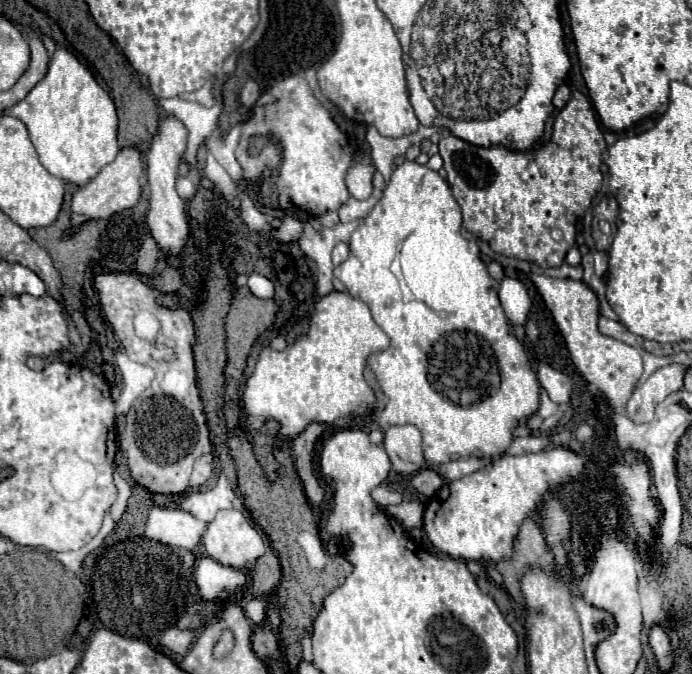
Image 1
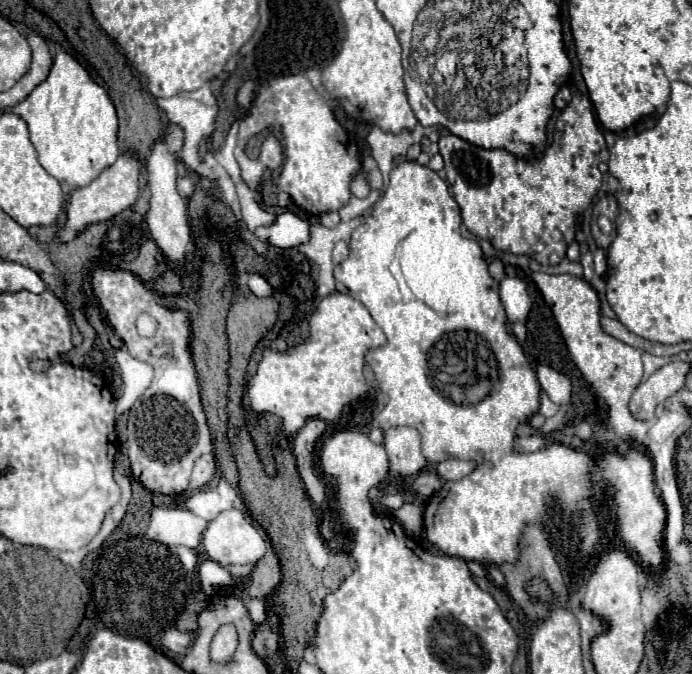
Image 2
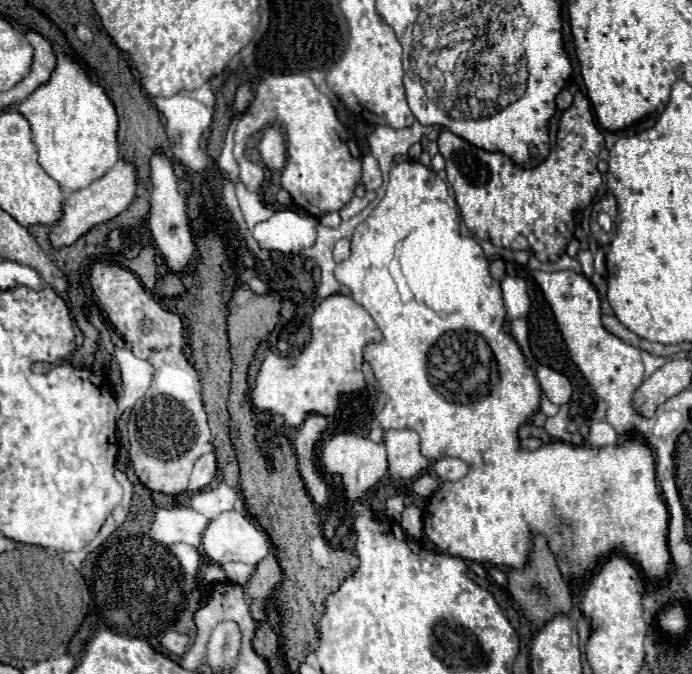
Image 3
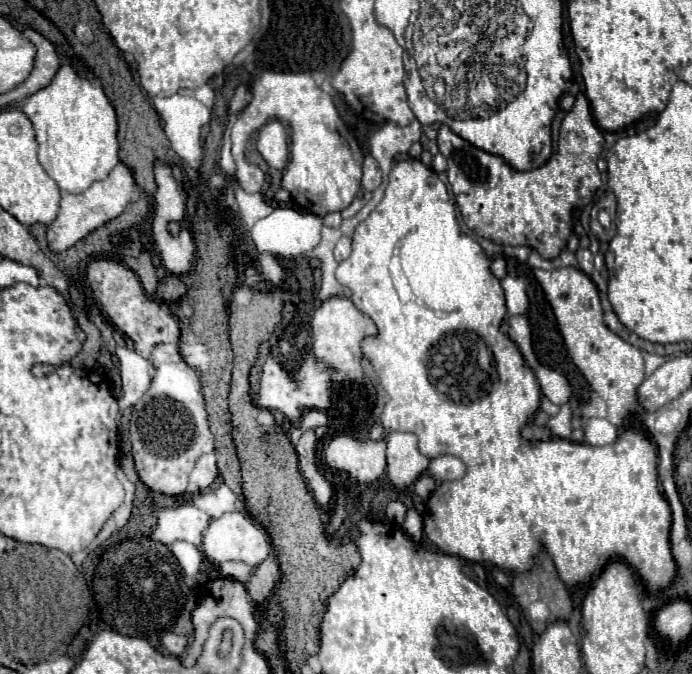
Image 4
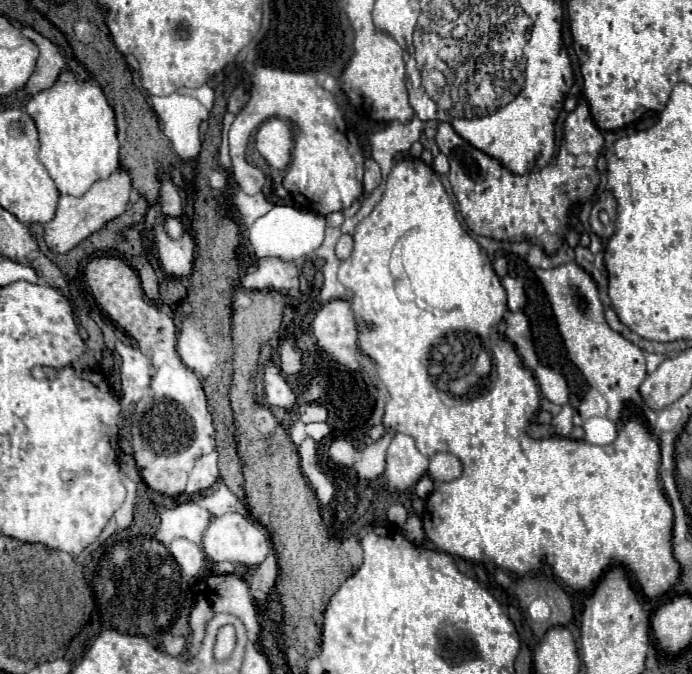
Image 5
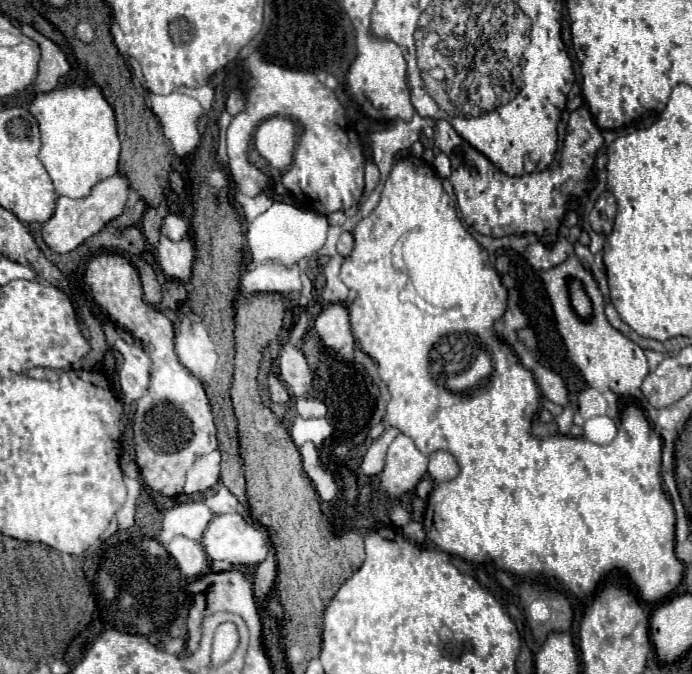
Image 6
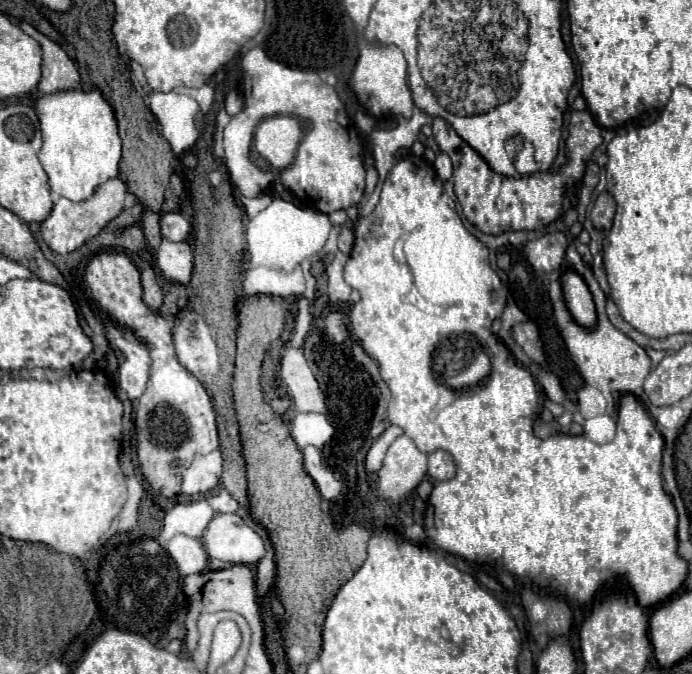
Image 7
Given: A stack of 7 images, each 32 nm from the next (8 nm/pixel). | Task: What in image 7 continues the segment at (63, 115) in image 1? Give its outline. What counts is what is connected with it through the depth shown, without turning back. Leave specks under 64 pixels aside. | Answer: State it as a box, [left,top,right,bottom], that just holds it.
[32,88,120,200]

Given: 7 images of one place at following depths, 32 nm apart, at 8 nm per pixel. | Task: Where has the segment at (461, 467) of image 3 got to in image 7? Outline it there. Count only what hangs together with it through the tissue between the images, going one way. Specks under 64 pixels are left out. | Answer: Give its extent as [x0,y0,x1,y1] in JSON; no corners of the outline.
[428,450,456,482]

